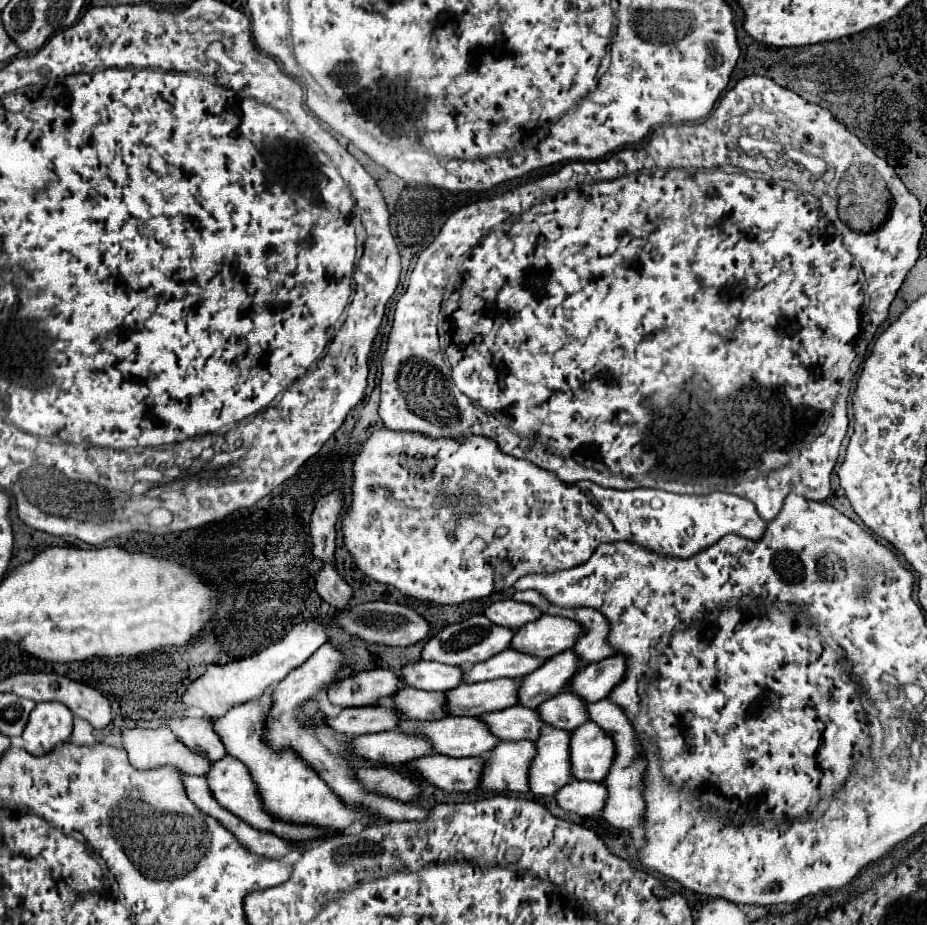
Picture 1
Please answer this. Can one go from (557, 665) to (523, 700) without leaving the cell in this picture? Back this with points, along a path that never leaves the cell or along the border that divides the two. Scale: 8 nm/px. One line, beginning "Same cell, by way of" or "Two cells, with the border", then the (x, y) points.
Same cell, by way of (530, 688)

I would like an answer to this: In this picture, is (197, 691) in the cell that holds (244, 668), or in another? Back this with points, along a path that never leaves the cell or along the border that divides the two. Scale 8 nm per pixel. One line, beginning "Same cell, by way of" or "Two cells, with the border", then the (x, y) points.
Same cell, by way of (224, 684)

